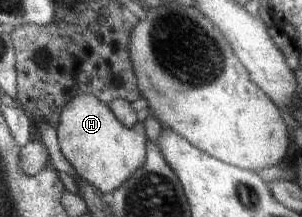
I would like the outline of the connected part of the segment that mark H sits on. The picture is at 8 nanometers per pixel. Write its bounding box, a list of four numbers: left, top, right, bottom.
[56,93,148,194]

